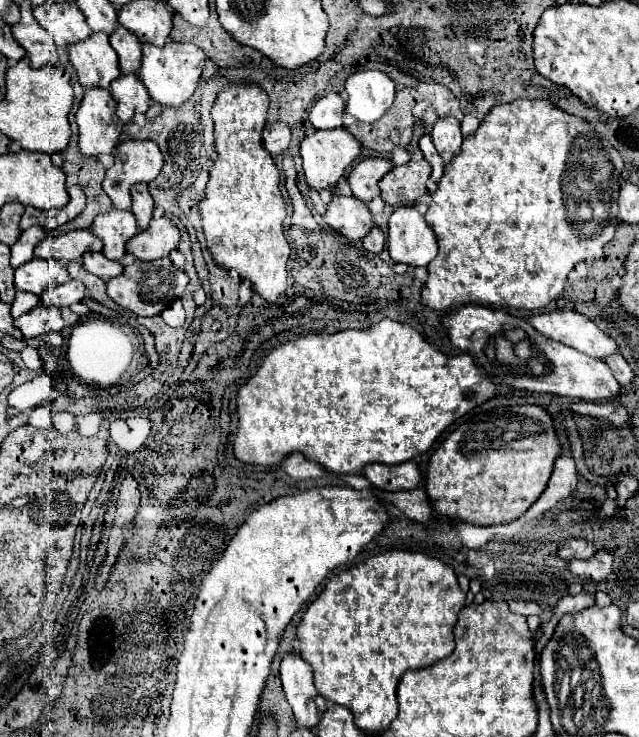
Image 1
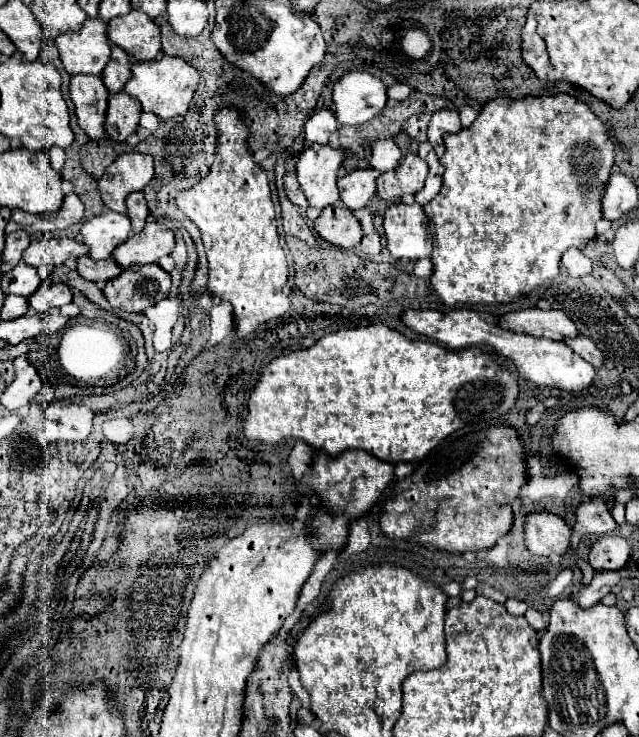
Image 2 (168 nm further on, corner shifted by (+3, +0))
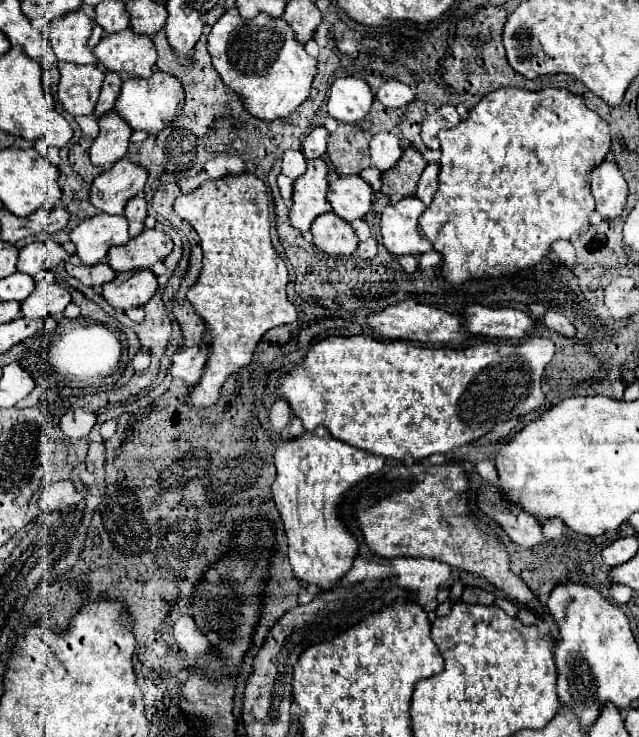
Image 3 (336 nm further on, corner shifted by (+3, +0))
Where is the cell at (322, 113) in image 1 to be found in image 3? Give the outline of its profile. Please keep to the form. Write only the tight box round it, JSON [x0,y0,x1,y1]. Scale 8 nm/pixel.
[303,127,327,159]

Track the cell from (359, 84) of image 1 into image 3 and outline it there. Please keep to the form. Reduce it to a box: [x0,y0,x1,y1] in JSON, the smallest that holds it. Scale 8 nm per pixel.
[327,77,373,123]

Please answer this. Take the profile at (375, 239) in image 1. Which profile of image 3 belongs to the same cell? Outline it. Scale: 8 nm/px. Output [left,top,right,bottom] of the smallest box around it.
[357,239,377,259]

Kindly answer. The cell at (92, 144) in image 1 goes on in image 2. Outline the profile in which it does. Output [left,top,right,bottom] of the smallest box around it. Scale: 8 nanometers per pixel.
[71,75,109,141]

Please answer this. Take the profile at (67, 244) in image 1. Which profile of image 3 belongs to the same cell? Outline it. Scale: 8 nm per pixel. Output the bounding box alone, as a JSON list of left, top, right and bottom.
[17,241,69,277]

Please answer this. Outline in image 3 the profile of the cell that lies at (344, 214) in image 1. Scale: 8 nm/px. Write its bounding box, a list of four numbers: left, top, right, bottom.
[311,213,357,255]

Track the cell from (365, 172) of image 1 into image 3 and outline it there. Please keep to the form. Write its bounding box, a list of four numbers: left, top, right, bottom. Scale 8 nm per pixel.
[327,175,373,223]

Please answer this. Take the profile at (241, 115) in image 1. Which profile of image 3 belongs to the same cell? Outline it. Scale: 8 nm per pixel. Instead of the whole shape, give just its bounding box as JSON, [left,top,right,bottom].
[173,173,297,409]

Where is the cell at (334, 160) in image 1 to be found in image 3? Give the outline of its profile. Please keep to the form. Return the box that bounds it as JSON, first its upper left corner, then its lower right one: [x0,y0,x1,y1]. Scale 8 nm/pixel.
[289,157,331,233]

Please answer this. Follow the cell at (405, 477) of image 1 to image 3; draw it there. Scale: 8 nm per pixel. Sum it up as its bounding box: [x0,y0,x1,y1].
[271,427,383,591]

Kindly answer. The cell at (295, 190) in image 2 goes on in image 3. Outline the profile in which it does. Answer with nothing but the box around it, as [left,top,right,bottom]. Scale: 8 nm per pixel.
[277,173,293,207]

